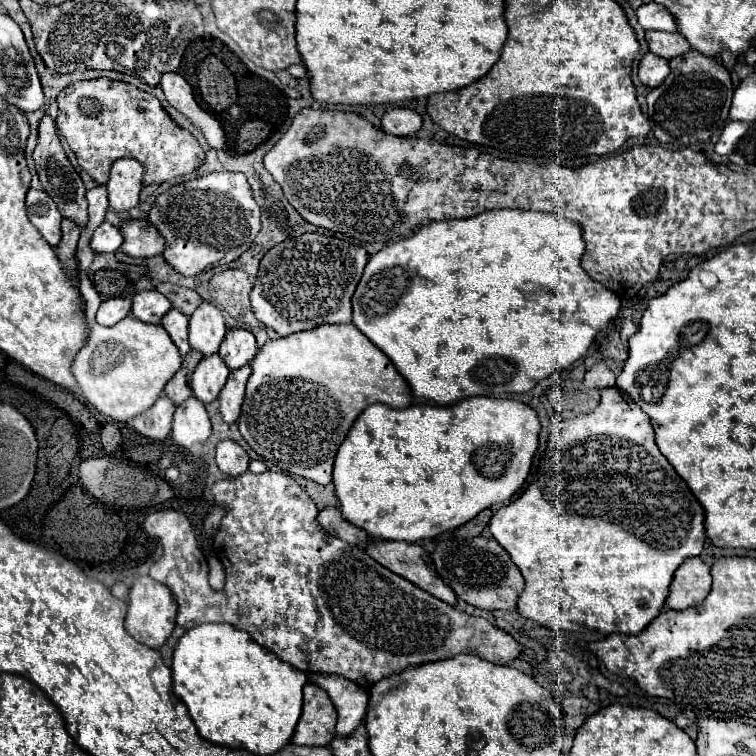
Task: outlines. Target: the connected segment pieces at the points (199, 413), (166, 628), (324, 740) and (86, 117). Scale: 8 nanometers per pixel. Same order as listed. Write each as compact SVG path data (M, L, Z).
M186 399L176 407L172 423L172 439L176 445L190 449L194 443L204 443L210 437L210 419L198 399Z
M138 577L134 585L130 587L128 595L128 615L126 615L126 631L140 643L150 645L152 649L158 649L172 633L176 625L176 613L178 605L170 589L150 577Z
M306 683L304 685L304 709L302 717L296 725L292 743L298 745L328 745L336 731L336 709L318 685Z
M92 79L76 81L58 95L56 127L66 137L78 165L96 181L106 185L110 167L122 157L132 157L146 169L144 187L162 185L180 175L194 173L204 163L204 149L198 139L180 127L162 107L162 103L138 87L122 81Z

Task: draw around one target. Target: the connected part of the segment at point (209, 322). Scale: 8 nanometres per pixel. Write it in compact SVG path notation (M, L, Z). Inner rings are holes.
M202 301L202 305L190 315L190 347L202 353L202 357L210 357L218 353L222 339L226 335L226 323L212 303Z

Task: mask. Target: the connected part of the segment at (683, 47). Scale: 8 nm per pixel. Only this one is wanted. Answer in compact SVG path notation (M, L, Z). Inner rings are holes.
M646 31L646 41L650 45L650 51L658 57L674 59L678 55L684 55L690 51L690 45L686 43L686 37L682 33L666 33L666 31Z

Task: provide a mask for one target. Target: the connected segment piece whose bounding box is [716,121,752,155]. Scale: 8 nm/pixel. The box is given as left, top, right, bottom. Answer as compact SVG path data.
M728 121L726 127L724 127L724 131L722 131L722 135L720 135L720 139L718 139L718 143L716 143L716 153L718 153L718 155L728 155L728 153L732 153L736 149L740 139L742 139L742 135L748 131L750 125L752 125L752 123Z

